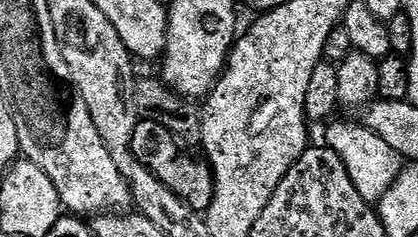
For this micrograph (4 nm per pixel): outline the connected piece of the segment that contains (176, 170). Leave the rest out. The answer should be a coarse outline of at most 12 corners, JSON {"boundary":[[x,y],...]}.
{"boundary":[[159,119],[136,120],[131,150],[169,191],[206,214],[215,176]]}

